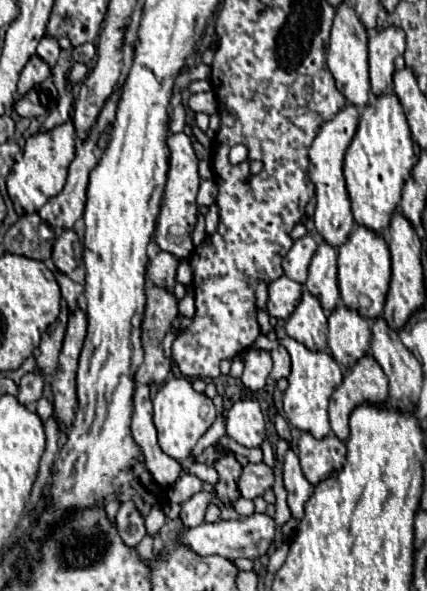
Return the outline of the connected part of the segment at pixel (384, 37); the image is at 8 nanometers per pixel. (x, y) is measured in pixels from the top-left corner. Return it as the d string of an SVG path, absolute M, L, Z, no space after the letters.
M385 28L369 38L369 74L371 92L385 94L393 86L393 72L397 56L405 52L405 32L401 28Z

